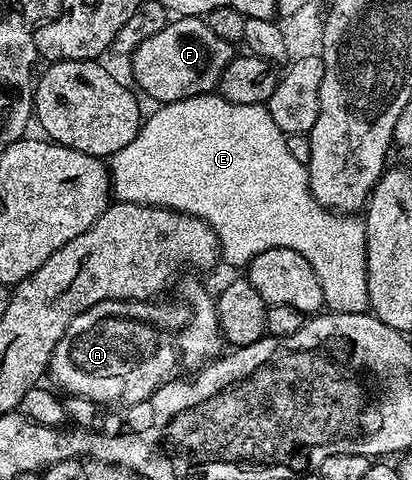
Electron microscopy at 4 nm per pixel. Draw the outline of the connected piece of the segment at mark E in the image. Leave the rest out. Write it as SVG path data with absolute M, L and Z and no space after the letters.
M215 92L202 93L199 97L187 97L169 105L160 105L152 114L143 118L138 135L134 143L126 143L122 151L118 151L110 159L110 193L116 201L138 203L139 205L162 205L166 209L173 209L179 213L188 213L191 217L201 217L212 228L220 244L219 260L228 265L247 266L254 255L274 247L290 247L290 251L298 251L310 267L314 267L314 275L318 275L318 283L322 283L322 295L325 306L334 313L366 313L369 312L368 303L368 268L366 267L366 235L364 223L359 216L338 213L320 205L318 199L308 186L308 170L305 165L298 163L294 155L286 147L286 134L280 130L278 123L270 119L270 111L263 104L243 105L230 103Z

